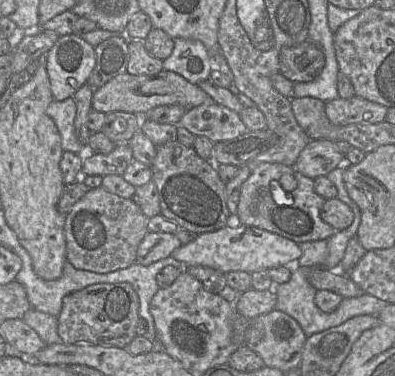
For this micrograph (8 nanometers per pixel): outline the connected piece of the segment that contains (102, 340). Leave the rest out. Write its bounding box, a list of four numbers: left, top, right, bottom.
[57,282,139,348]

